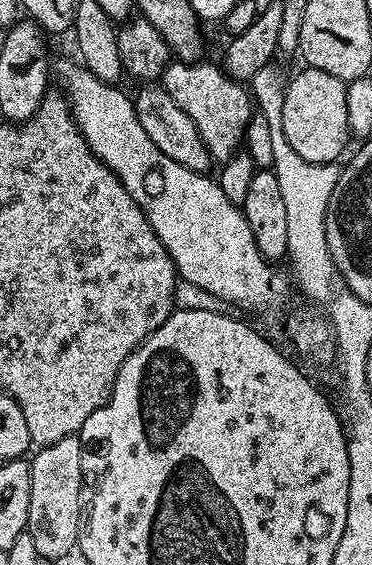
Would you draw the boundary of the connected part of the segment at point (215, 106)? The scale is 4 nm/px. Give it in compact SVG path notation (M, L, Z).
M171 61L162 72L161 86L196 121L196 129L208 149L215 164L227 163L233 155L238 154L246 138L246 127L256 107L252 102L251 92L239 80L230 78L221 66L199 61L183 63Z

